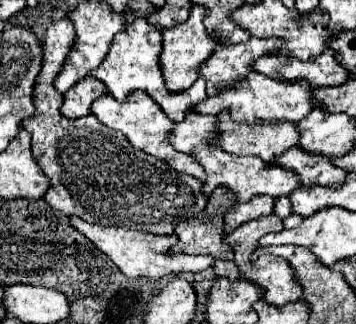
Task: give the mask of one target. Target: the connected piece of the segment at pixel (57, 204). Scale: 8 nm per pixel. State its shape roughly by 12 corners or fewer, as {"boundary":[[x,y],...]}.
{"boundary":[[75,29],[41,39],[33,159],[51,209],[173,235],[207,197],[53,87]]}

